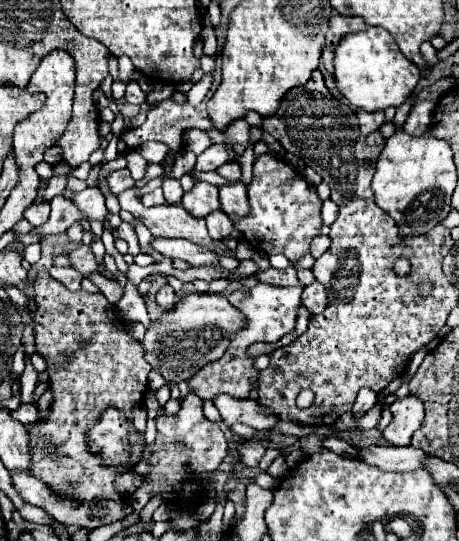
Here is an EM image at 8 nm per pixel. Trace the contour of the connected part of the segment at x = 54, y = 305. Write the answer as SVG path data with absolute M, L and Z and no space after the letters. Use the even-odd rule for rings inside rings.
M39 271L33 281L33 301L37 305L33 313L35 343L37 353L49 363L47 369L51 373L51 391L55 397L49 419L29 429L33 475L63 497L77 497L83 501L121 499L113 489L113 481L123 469L105 467L99 455L89 453L85 433L111 405L127 413L131 421L131 407L141 403L147 391L151 365L145 361L141 345L137 345L125 323L117 317L115 307L101 293L89 295L83 289L73 293L49 277L47 271ZM81 341L87 341L89 347L83 349Z

